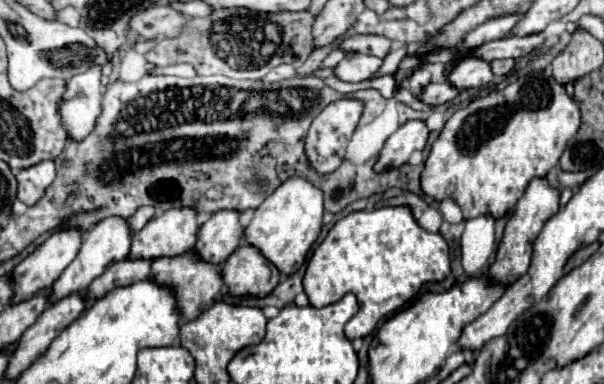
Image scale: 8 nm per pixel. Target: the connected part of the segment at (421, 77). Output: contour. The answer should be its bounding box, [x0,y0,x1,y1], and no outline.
[410,66,430,94]

